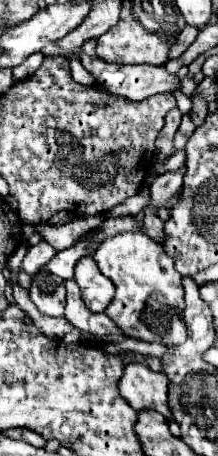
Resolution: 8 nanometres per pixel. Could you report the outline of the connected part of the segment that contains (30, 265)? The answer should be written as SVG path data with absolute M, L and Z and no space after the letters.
M40 240L40 244L28 248L24 262L22 262L22 270L28 276L34 276L34 274L38 274L38 270L42 270L52 260L54 254L56 254L56 250L50 248L50 244L46 244L46 240Z

